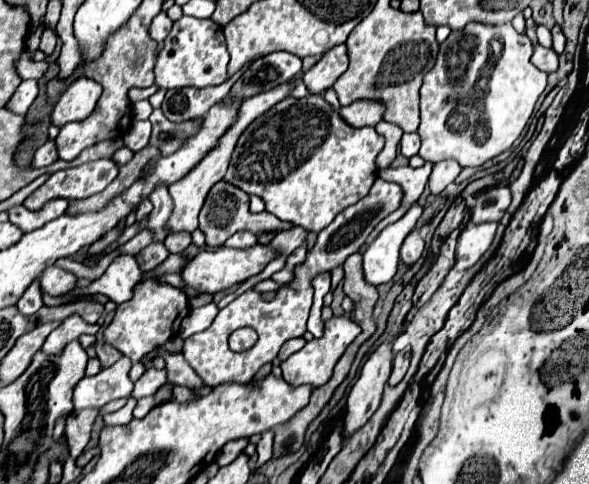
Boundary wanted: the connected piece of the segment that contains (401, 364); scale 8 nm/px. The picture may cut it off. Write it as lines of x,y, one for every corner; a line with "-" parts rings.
409,349
399,351
399,353
395,355
395,359
393,359
393,373
391,373
391,377
389,377
389,385
397,385
397,383
405,377
407,367
409,367
409,357
411,357

